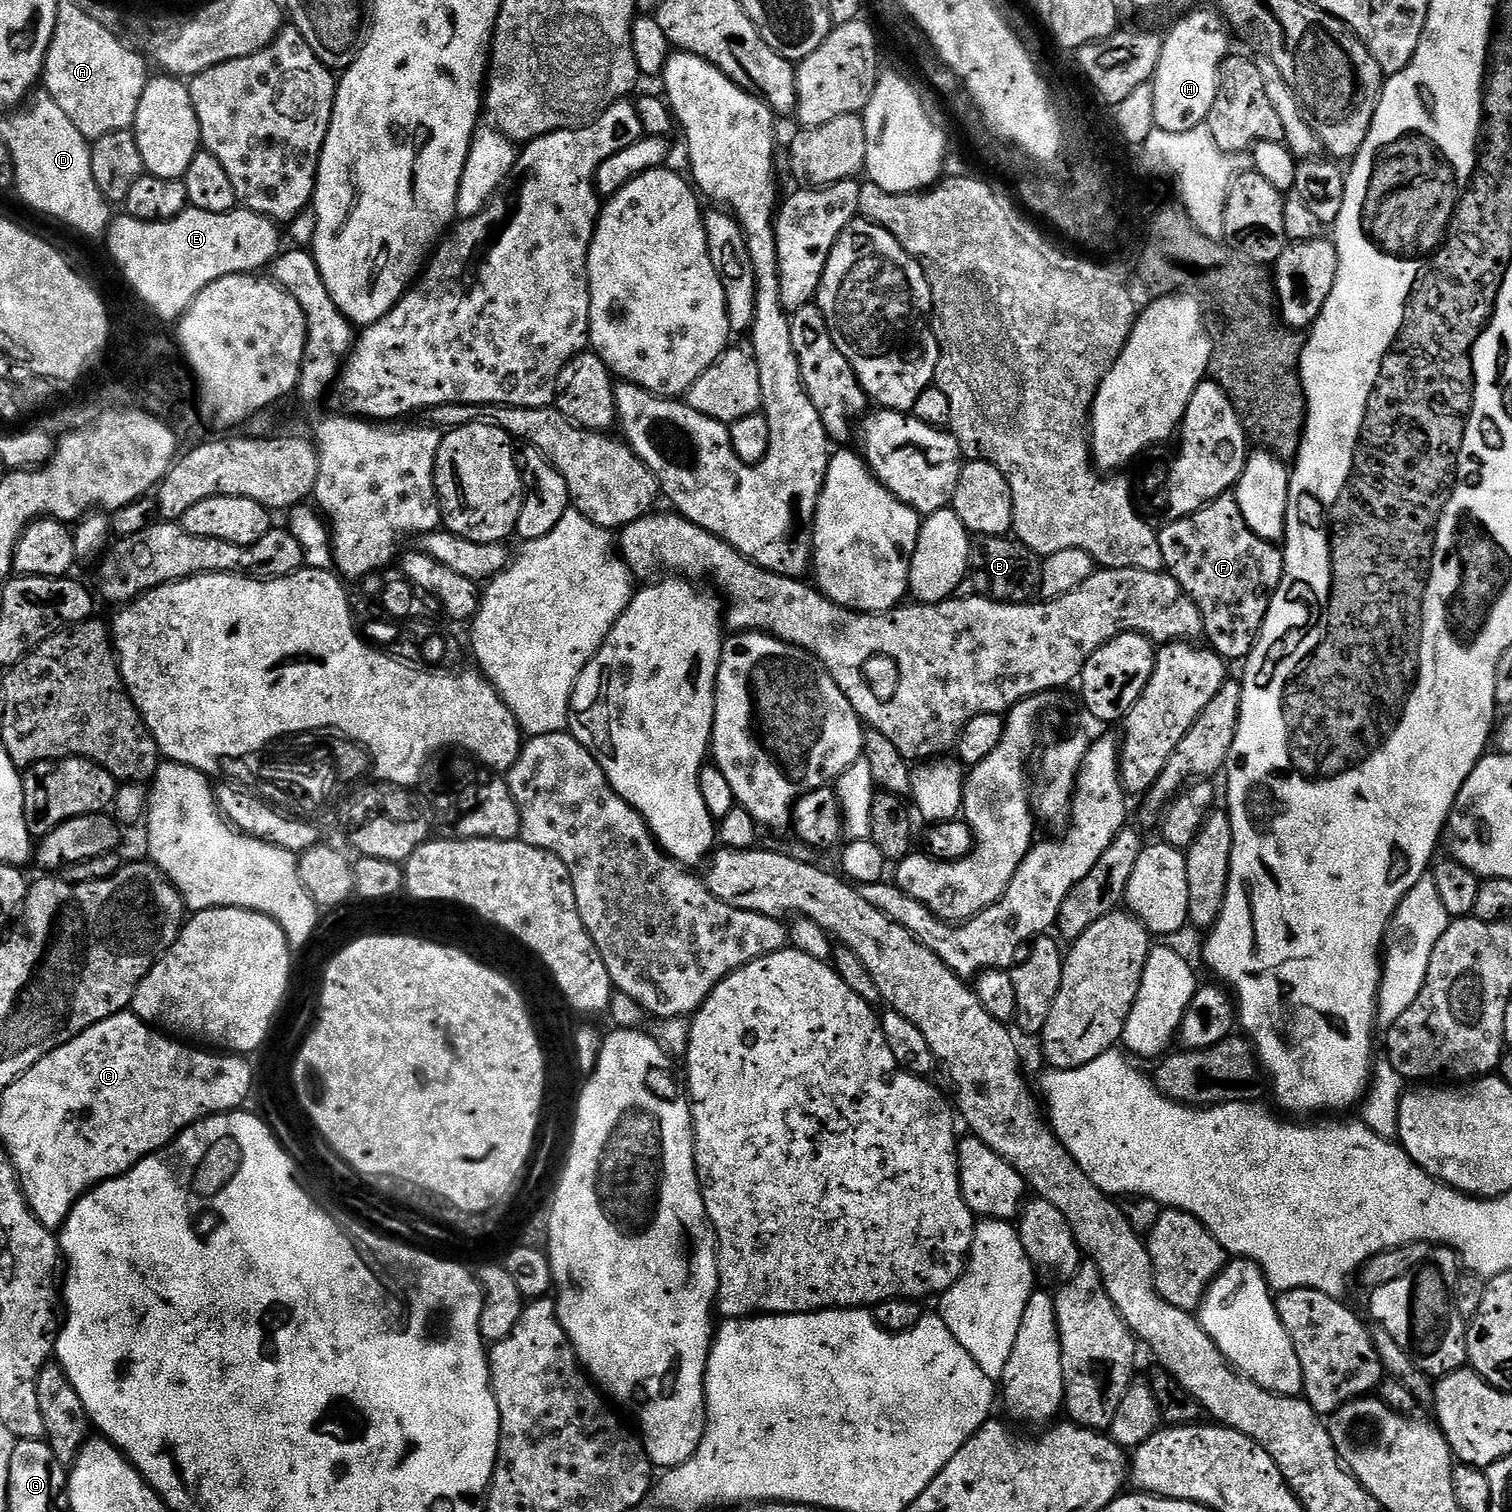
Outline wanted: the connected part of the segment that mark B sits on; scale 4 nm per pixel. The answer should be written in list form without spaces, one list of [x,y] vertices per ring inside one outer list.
[[[976,536],[972,545],[970,577],[978,593],[1003,604],[1027,604],[1039,593],[1042,560],[1022,541],[1006,536]]]

